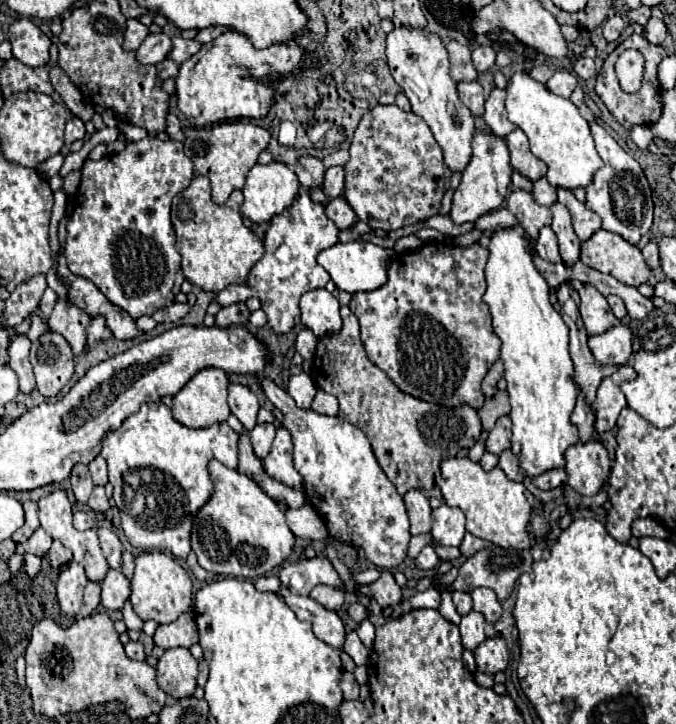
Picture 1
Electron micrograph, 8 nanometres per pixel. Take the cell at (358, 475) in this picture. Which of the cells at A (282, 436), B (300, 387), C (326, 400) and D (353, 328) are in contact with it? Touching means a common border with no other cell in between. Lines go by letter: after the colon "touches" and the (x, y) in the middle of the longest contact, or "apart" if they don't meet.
A: touches (292, 456)
B: touches (295, 402)
C: touches (323, 413)
D: touches (373, 452)

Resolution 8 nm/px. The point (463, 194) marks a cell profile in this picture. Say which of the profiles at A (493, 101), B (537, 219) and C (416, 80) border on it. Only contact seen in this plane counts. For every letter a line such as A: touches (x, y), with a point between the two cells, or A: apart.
A: touches (496, 134)
B: touches (506, 196)
C: touches (471, 152)

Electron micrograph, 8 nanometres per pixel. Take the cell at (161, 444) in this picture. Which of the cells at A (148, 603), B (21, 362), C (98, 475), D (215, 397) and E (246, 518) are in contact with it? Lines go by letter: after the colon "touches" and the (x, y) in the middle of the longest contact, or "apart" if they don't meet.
A: touches (151, 550)
B: apart
C: touches (106, 466)
D: touches (192, 427)
E: touches (211, 492)

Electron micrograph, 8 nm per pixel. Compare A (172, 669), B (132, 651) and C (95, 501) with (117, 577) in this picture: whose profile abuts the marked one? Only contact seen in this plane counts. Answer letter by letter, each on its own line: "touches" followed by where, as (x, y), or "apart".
A: apart
B: apart
C: apart

